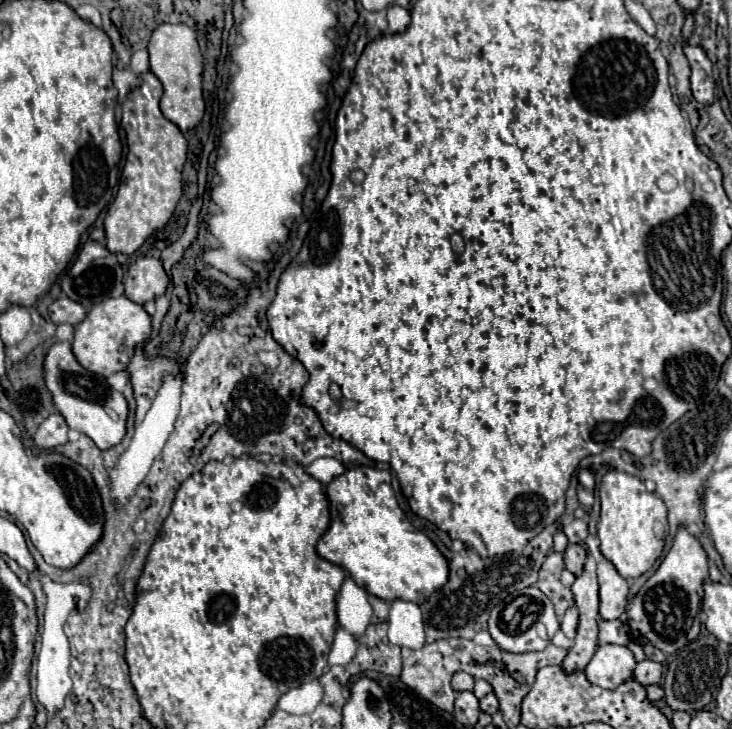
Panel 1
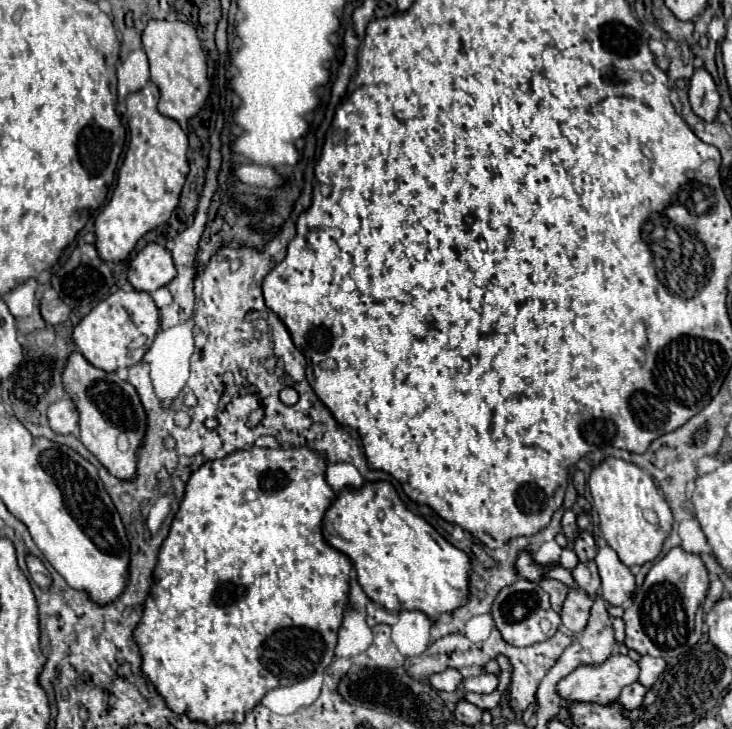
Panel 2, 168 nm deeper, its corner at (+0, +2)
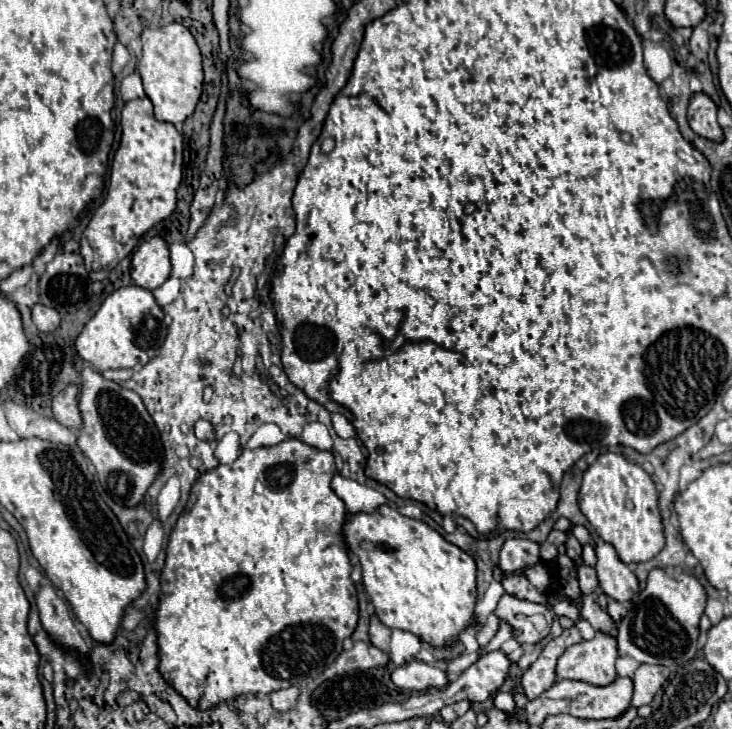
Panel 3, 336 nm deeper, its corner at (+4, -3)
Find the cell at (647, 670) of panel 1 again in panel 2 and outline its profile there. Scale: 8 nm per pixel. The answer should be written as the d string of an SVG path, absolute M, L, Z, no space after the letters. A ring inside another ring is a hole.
M634 682L630 686L626 686L618 698L618 704L624 708L624 710L636 710L636 708L642 708L642 702L644 702L644 694L648 692L646 686Z

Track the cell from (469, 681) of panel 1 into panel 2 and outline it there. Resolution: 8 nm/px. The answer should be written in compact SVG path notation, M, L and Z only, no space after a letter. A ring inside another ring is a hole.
M448 668L444 672L438 672L438 674L432 674L428 676L428 684L436 690L444 690L444 692L452 692L456 690L456 686L462 682L462 676L456 668Z

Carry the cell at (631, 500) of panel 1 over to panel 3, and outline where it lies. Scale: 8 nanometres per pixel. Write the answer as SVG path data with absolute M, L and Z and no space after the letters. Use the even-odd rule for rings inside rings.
M602 453L594 465L584 471L578 503L594 531L610 543L620 561L646 563L664 547L664 525L658 509L658 491L650 475L636 463L628 463L622 455Z

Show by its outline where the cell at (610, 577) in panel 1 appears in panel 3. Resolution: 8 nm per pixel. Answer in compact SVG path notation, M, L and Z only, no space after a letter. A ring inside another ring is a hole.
M608 543L596 545L596 557L596 573L602 593L618 603L630 601L638 593L636 575L618 559L614 547Z

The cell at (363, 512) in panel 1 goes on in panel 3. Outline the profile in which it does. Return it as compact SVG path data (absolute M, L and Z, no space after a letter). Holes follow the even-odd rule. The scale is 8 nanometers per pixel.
M380 505L374 513L352 513L344 521L342 537L346 547L358 557L362 567L362 583L376 615L390 629L406 629L416 633L422 641L440 647L444 639L456 641L458 633L474 621L476 605L476 563L456 545L448 543L440 533L424 521L416 521L398 513L390 505Z

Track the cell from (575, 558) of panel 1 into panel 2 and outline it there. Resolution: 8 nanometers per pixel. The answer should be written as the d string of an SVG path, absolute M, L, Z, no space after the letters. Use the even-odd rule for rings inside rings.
M580 562L572 570L572 576L580 590L584 590L588 596L596 596L600 588L600 576L598 576L598 568L594 562Z

